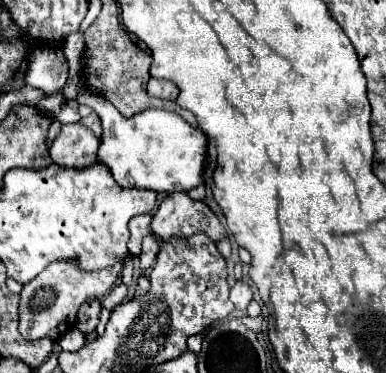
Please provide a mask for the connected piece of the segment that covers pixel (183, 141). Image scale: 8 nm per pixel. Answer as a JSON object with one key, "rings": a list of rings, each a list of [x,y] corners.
{"rings":[[[86,86],[78,92],[78,102],[88,104],[102,120],[104,132],[98,150],[98,162],[104,164],[122,188],[144,188],[154,192],[188,192],[202,184],[202,170],[206,158],[208,138],[200,128],[192,128],[182,116],[168,110],[144,110],[142,114],[124,118],[118,110],[102,98],[102,94],[88,92]]]}

